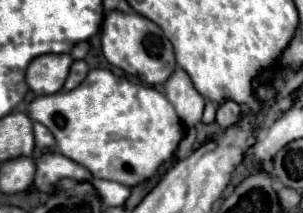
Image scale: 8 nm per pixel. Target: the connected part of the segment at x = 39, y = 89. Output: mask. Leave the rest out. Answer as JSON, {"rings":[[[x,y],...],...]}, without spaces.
{"rings":[[[44,54],[32,60],[26,70],[26,84],[36,96],[56,94],[62,90],[74,58],[70,54]]]}

